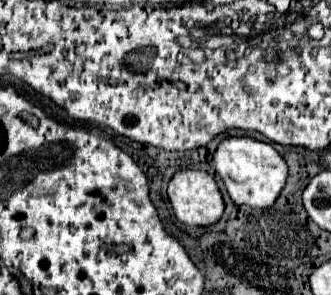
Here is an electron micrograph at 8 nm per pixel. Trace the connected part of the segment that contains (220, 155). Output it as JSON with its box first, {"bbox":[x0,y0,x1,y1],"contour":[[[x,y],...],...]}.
{"bbox":[213,136,287,208],"contour":[[[249,136],[225,138],[213,154],[213,166],[221,176],[231,200],[251,208],[269,208],[277,200],[287,178],[287,164],[281,154],[271,144]]]}

